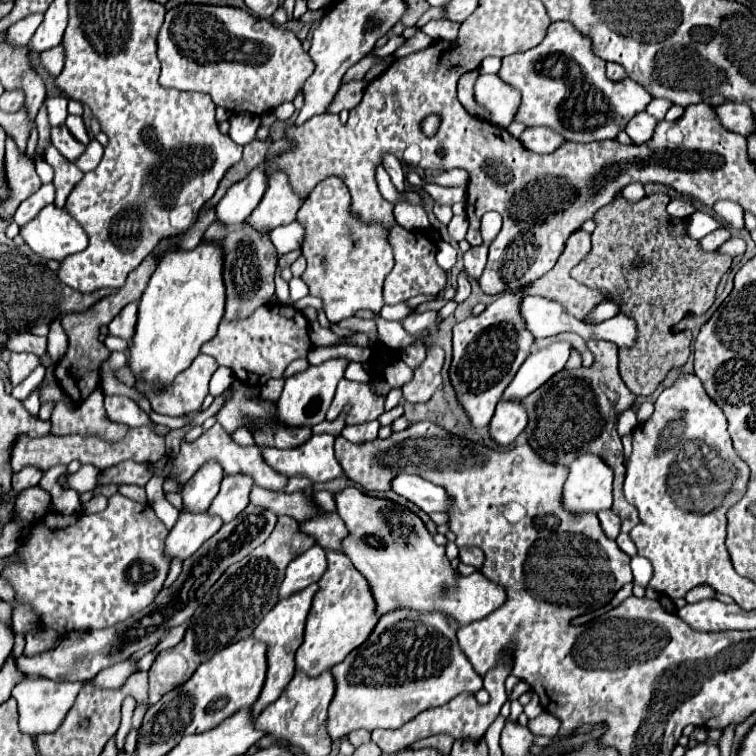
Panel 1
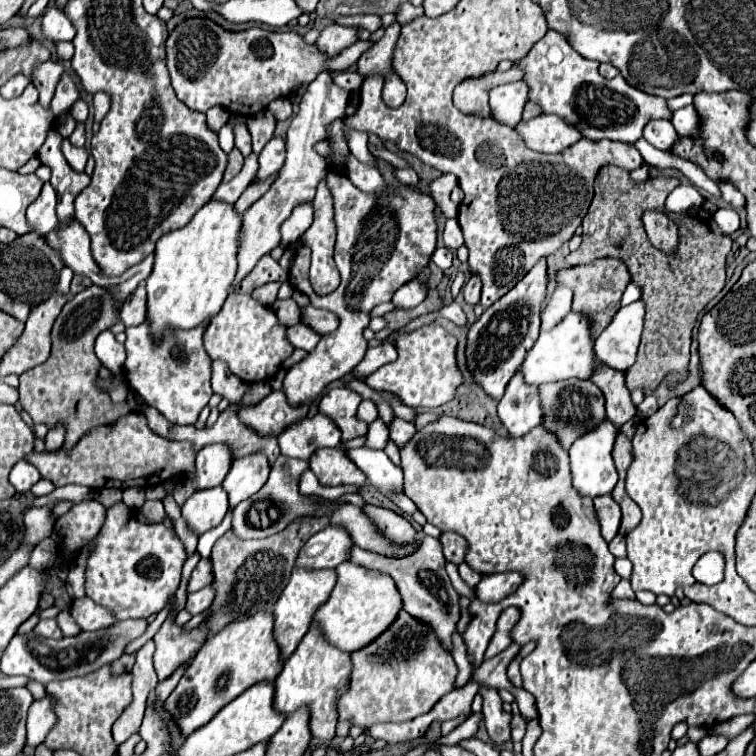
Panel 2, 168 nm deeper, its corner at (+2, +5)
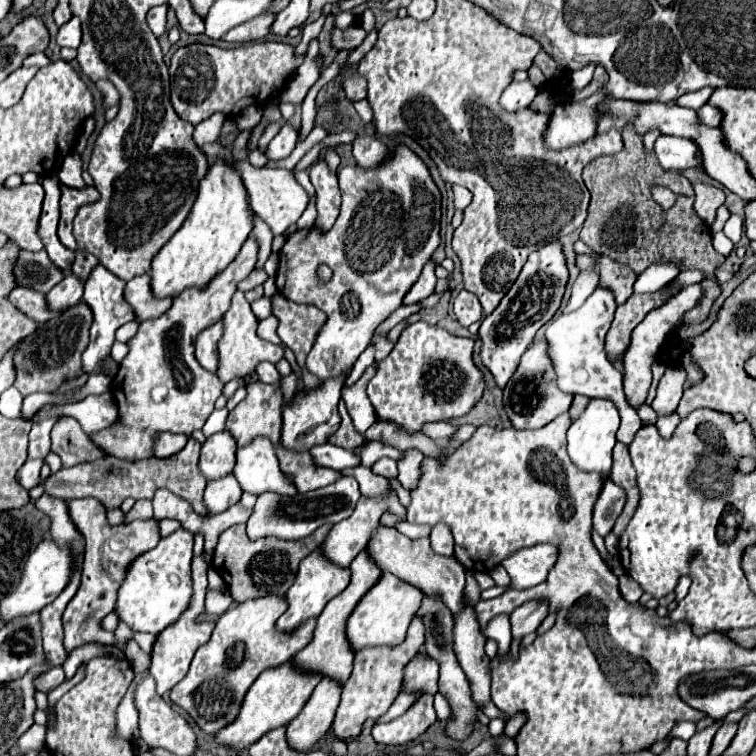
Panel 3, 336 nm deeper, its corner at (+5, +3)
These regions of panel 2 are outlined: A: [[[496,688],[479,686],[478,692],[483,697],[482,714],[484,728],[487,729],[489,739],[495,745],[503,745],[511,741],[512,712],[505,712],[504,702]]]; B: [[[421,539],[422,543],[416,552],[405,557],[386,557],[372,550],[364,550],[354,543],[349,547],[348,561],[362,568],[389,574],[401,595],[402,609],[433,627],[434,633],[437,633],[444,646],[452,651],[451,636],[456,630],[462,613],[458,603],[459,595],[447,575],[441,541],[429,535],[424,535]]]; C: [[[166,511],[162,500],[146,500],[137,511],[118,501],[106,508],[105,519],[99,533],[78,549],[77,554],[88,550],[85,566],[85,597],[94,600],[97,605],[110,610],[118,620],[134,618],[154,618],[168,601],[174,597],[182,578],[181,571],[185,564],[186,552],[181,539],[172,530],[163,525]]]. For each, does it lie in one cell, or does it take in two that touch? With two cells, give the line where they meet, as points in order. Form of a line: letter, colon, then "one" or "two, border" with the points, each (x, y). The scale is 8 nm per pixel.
A: one
B: one
C: two, border (137, 511), (136, 516), (141, 521), (161, 523)

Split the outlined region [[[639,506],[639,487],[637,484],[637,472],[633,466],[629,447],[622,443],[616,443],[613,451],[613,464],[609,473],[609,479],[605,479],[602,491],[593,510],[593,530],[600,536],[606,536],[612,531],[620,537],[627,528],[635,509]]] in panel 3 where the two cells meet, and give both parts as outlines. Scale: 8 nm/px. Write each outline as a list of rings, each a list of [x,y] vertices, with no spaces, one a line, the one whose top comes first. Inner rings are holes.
[[[616,443],[613,451],[613,464],[609,473],[609,480],[613,484],[626,491],[627,500],[620,516],[616,519],[615,526],[611,530],[615,536],[620,537],[627,528],[635,509],[639,506],[639,487],[637,484],[637,472],[633,466],[629,447],[622,443]]]
[[[605,479],[593,510],[593,530],[606,536],[615,526],[627,500],[626,491]]]

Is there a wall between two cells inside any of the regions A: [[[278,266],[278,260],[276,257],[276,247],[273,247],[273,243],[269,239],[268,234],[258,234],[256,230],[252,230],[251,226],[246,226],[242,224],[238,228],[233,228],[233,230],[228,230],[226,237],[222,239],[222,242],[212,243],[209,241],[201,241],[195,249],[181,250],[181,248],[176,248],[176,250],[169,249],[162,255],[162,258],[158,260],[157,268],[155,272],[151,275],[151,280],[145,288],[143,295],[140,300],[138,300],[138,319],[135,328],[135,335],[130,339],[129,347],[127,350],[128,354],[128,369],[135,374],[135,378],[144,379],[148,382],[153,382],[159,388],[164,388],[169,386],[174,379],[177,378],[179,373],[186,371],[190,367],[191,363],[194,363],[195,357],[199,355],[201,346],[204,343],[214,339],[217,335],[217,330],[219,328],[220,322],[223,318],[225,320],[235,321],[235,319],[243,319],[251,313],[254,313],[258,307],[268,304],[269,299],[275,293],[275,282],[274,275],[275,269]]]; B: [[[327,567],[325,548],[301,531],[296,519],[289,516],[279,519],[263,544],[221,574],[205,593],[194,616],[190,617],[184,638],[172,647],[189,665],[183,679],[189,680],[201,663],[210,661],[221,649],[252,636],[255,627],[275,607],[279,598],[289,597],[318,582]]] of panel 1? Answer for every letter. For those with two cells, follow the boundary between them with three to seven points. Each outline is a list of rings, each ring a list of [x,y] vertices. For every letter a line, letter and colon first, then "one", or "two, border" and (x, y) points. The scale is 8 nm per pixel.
A: two, border (221, 242), (223, 250), (222, 278), (225, 287), (224, 317)
B: two, border (316, 542), (299, 554), (286, 567), (278, 589), (279, 597)

